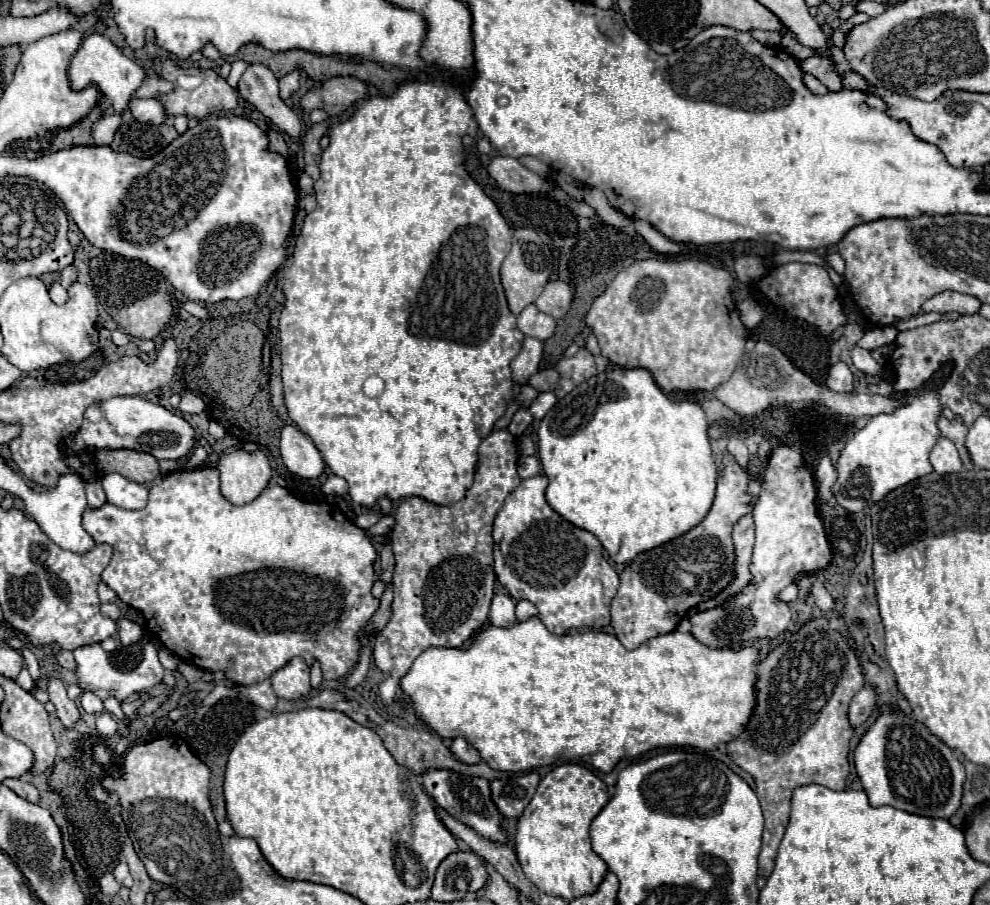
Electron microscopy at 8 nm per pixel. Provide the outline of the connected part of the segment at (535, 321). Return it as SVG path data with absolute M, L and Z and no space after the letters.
M528 305L520 315L518 315L518 329L528 335L528 337L534 337L534 339L540 339L540 341L546 341L552 337L554 329L556 329L556 321L538 311L534 305Z

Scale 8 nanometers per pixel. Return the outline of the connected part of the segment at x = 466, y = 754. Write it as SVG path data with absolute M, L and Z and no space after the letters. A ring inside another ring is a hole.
M464 737L452 739L450 749L452 749L452 753L456 755L456 759L460 759L460 761L464 761L464 763L480 763L480 753L478 753Z

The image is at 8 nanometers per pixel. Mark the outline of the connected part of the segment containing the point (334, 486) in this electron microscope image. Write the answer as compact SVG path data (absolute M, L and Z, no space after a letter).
M328 475L326 483L322 485L322 493L324 493L324 495L330 495L330 493L346 495L346 491L348 491L348 485L346 485L346 481L344 481L342 477L338 477L338 475Z

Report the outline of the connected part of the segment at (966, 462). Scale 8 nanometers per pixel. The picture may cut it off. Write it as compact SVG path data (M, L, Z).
M940 417L936 423L938 423L938 427L940 427L940 435L946 437L946 439L950 439L950 441L956 445L956 449L958 449L958 453L960 453L960 459L962 459L962 467L964 467L966 471L974 469L974 467L972 467L972 461L970 461L970 457L968 457L968 453L966 453L966 447L964 447L964 439L966 439L968 427L962 425L962 421L958 421L958 419L948 421L946 417Z

